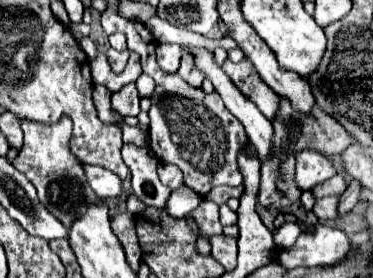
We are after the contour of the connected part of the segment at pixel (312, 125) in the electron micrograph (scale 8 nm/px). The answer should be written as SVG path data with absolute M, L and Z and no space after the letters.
M280 96L280 106L278 106L278 112L272 120L272 126L274 126L274 136L272 136L270 160L262 160L262 166L260 166L258 204L262 204L262 206L270 206L282 198L282 190L278 190L278 186L276 186L278 172L282 172L282 176L286 176L286 180L294 178L294 156L296 156L296 152L316 150L326 158L334 158L344 148L354 144L354 138L334 118L324 114L320 108L314 106L308 114L304 114L300 110L294 110L292 102L284 96Z

